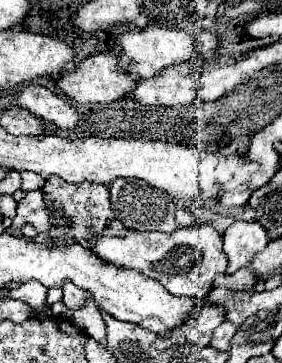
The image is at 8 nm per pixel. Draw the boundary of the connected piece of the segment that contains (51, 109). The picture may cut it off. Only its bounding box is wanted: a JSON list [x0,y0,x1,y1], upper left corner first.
[17,84,79,130]

